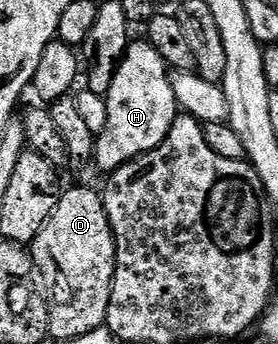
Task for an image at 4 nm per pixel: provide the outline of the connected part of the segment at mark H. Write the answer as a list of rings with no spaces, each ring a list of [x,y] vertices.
[[[135,40],[126,48],[126,54],[122,56],[122,62],[118,64],[116,75],[112,79],[112,87],[106,93],[106,110],[108,111],[108,123],[104,131],[97,134],[94,142],[93,164],[98,164],[103,169],[103,174],[109,175],[124,163],[136,159],[141,153],[150,153],[168,135],[172,123],[180,115],[178,100],[172,91],[172,83],[168,76],[166,60],[152,48],[149,40]]]

